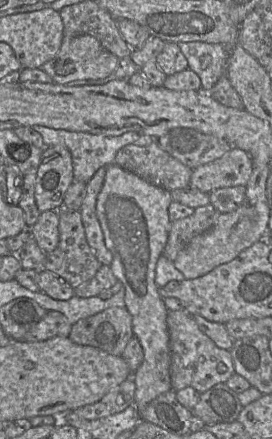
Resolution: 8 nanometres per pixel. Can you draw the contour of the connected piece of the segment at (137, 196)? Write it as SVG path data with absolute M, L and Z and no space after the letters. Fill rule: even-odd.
M114 163L107 166L104 183L96 201L96 215L104 234L105 246L113 257L110 268L115 277L123 284L125 308L132 317L133 333L139 339L144 352L142 364L131 377L136 385L134 406L138 412L140 408L147 406L156 397L172 389L170 335L167 325L169 310L158 292L159 287L155 284L156 264L166 246L171 228L168 210L172 200L170 191L155 186Z

